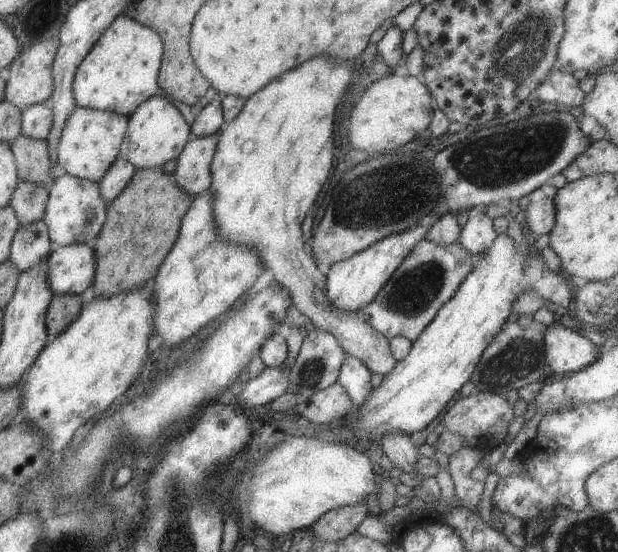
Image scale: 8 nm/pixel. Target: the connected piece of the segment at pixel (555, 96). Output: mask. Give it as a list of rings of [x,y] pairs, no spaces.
[[[556,66],[527,100],[537,97],[541,101],[555,103],[555,105],[579,107],[584,102],[584,93],[579,88],[579,82],[573,74],[562,72]]]

